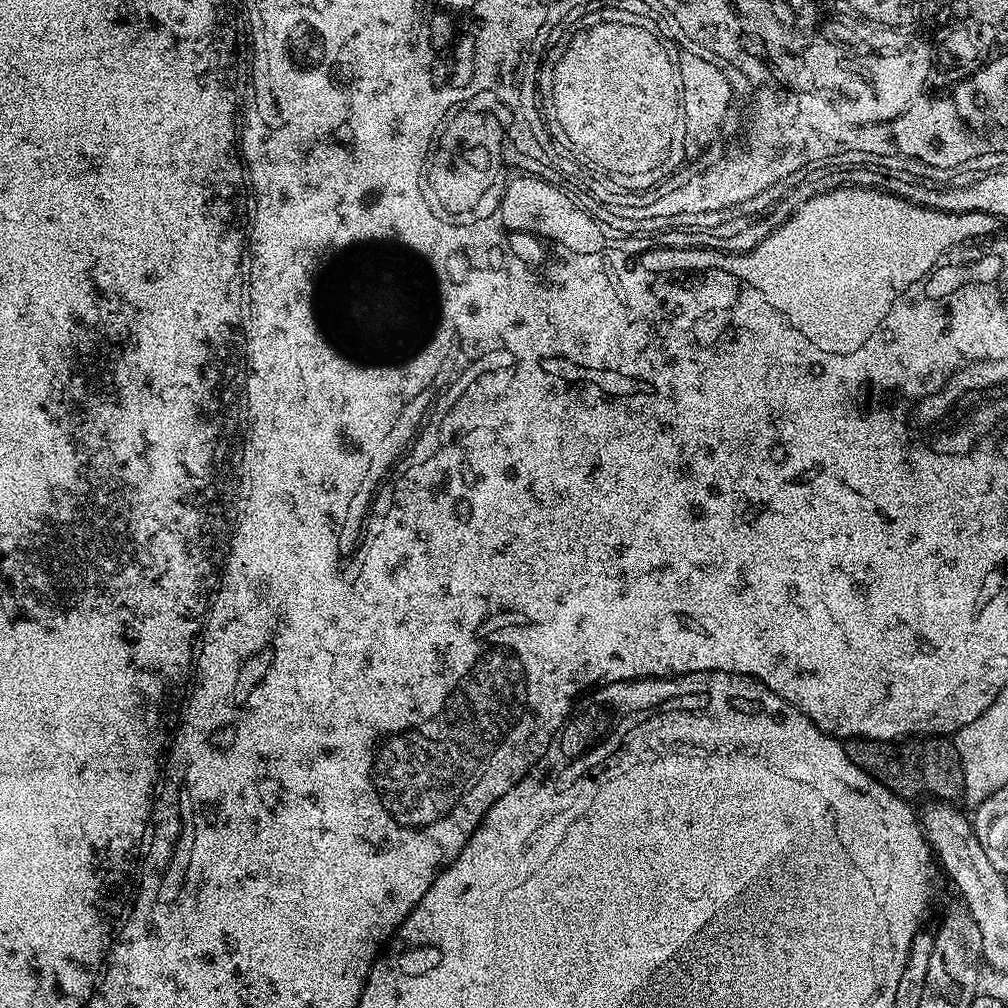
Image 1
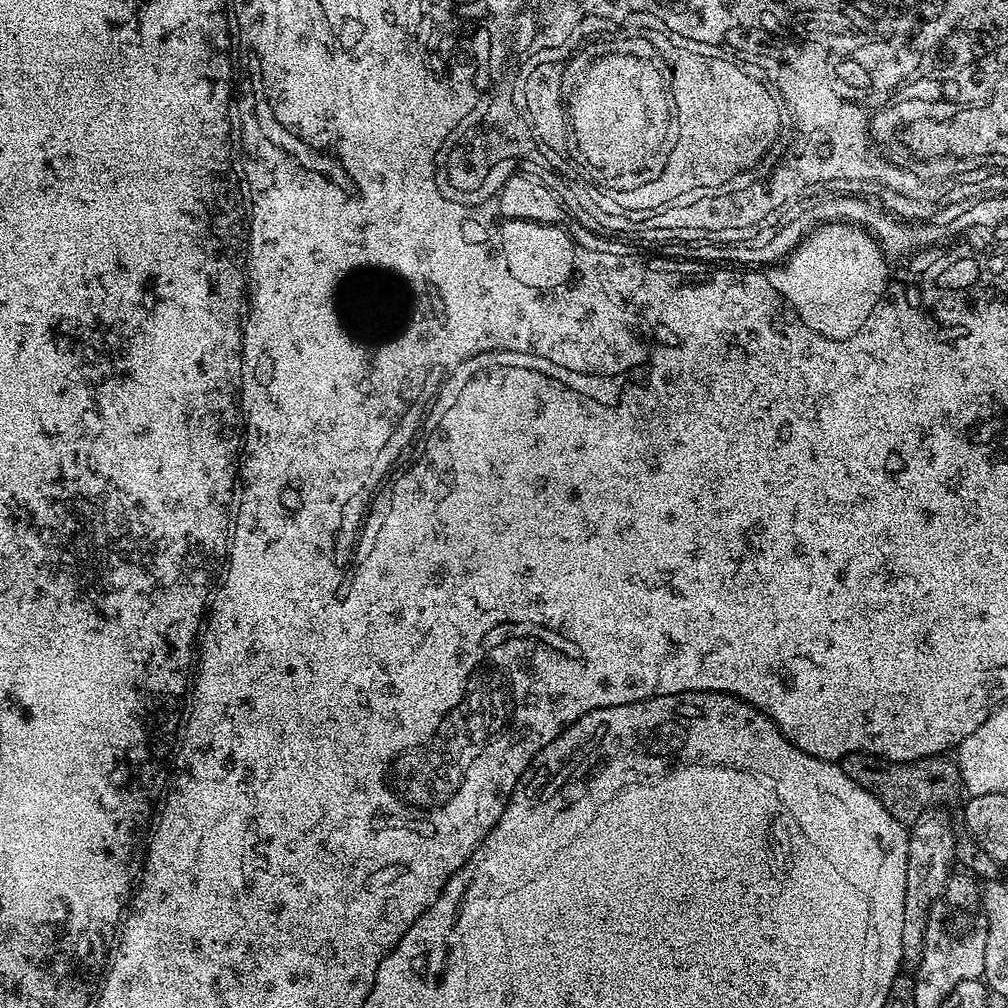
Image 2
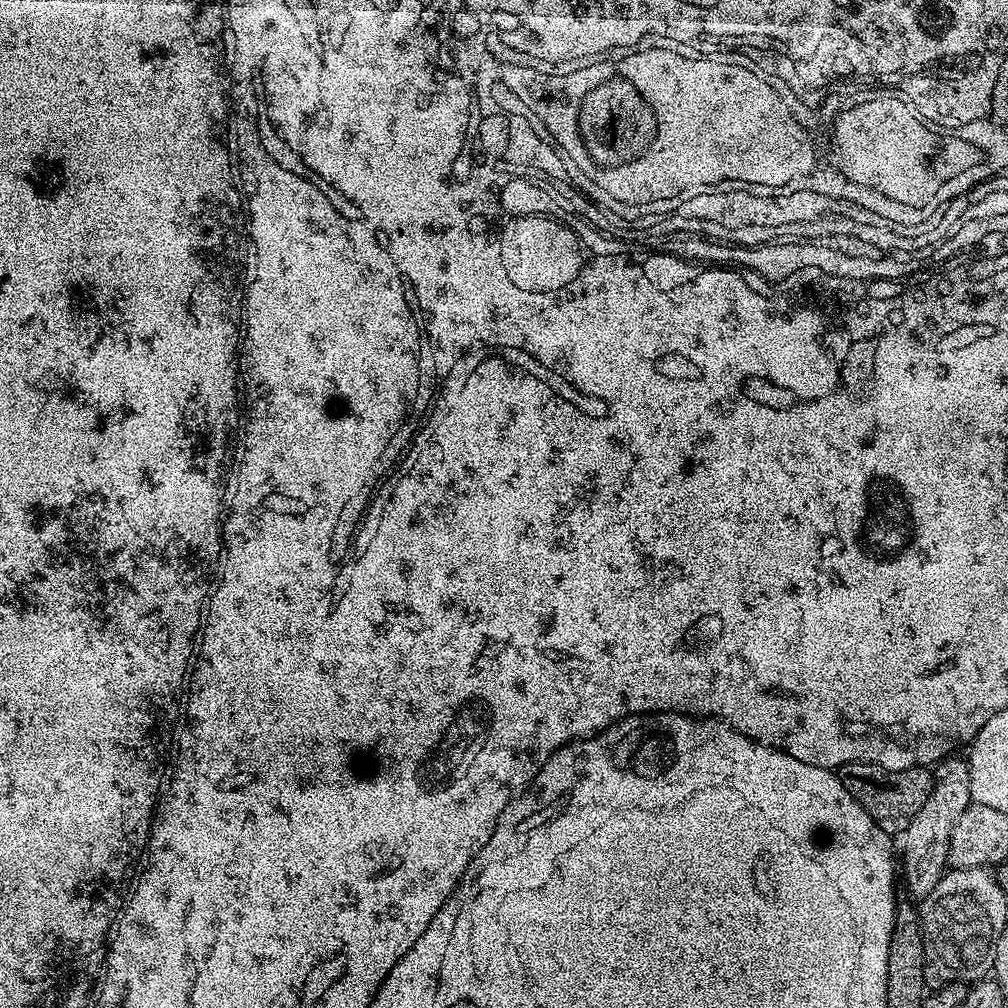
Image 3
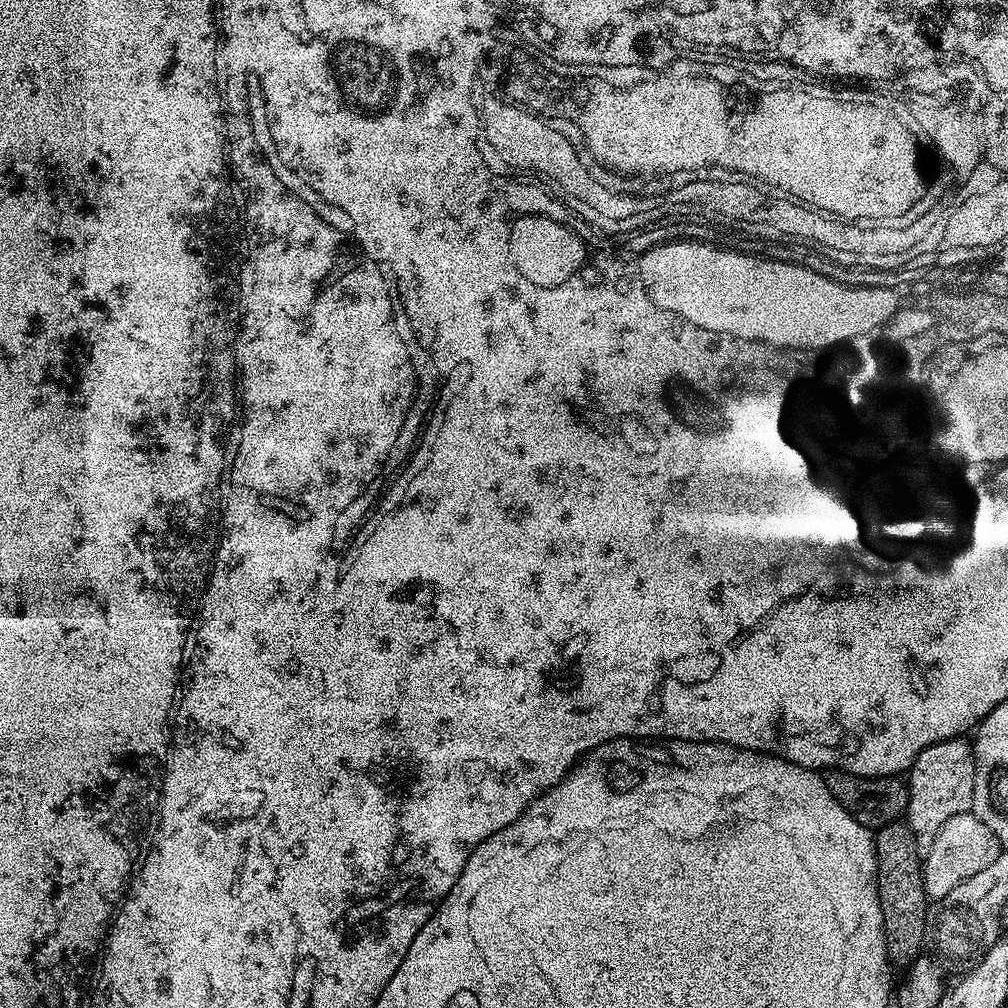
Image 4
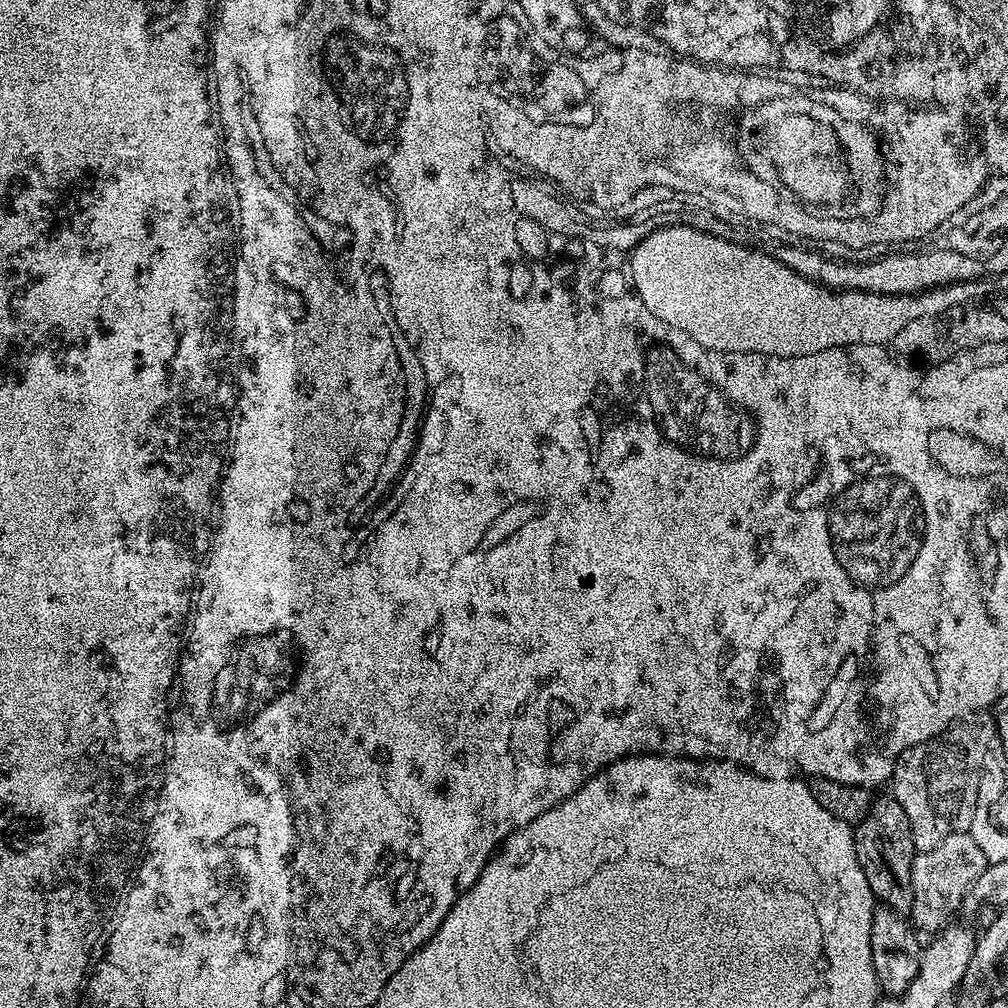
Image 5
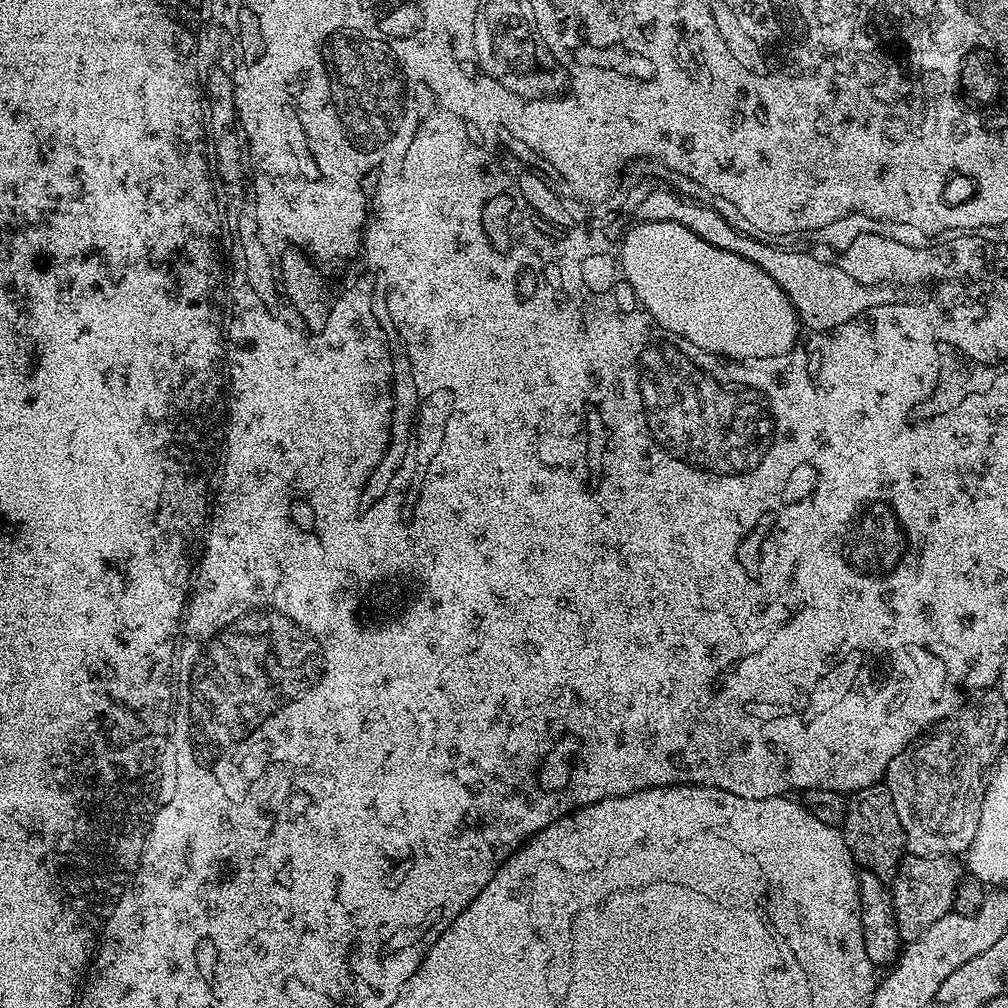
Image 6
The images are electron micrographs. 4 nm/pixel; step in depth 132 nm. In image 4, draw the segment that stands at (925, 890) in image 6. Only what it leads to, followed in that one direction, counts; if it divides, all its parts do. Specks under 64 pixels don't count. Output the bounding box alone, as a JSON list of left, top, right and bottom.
[922,810,1002,902]

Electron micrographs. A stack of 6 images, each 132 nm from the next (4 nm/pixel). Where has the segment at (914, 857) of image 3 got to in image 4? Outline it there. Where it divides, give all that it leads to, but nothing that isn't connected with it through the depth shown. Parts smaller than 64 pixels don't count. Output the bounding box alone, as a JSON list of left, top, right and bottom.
[906,738,976,850]

